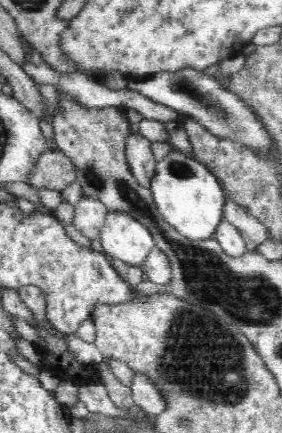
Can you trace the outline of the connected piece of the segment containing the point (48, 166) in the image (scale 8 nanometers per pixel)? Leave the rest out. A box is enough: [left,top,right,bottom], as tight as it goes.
[26,150,75,191]

